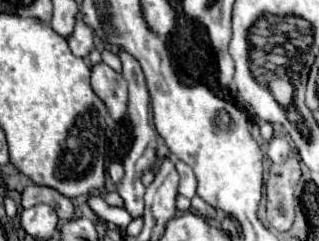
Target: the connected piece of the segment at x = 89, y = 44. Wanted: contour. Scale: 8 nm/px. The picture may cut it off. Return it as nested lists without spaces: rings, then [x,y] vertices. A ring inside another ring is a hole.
[[[81,16],[77,18],[77,26],[75,26],[75,32],[73,36],[69,38],[69,48],[75,56],[79,58],[87,58],[89,52],[93,50],[93,32],[89,30],[87,24],[83,24]]]

